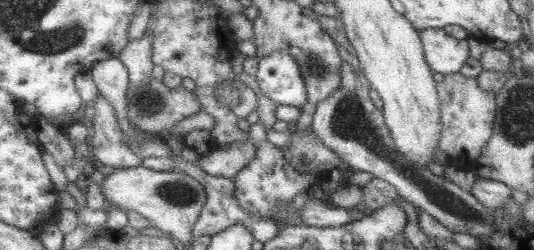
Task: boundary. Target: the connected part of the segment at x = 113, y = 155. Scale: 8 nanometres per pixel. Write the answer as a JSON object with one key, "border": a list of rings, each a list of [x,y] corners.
{"border":[[[99,92],[99,97],[92,106],[96,110],[91,120],[92,137],[89,140],[92,161],[115,170],[143,166],[143,159],[134,154],[124,140],[112,103]]]}

